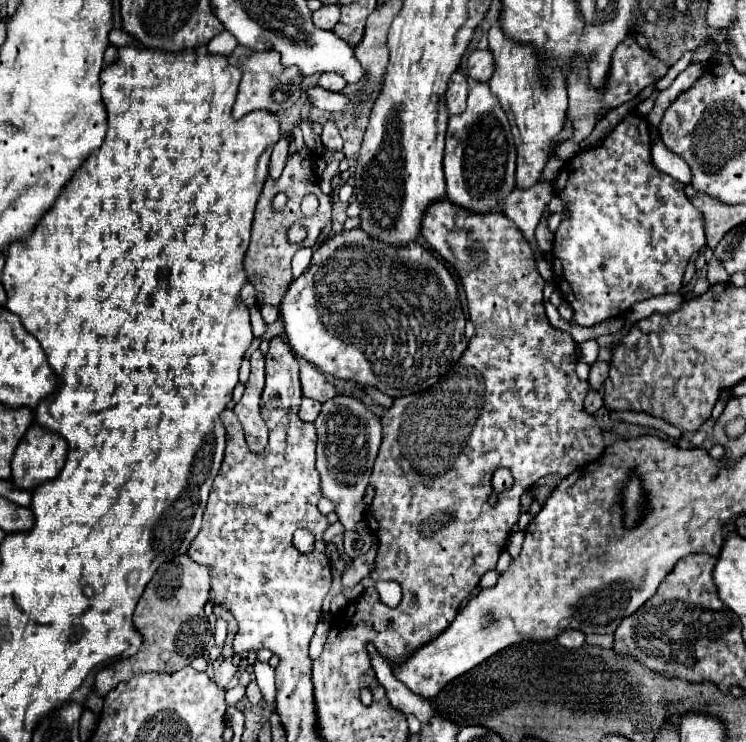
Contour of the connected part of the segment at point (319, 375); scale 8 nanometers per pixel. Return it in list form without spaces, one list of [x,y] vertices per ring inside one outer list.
[[[306,361],[300,363],[300,381],[302,381],[304,397],[318,399],[320,403],[340,395],[340,391],[328,381],[328,377],[322,371],[318,371],[314,365],[306,363]]]

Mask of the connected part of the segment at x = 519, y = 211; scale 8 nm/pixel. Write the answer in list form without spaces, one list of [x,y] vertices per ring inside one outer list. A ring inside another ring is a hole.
[[[540,179],[536,187],[522,193],[518,187],[502,201],[502,211],[522,229],[524,237],[530,241],[530,247],[536,251],[534,231],[544,215],[546,205],[552,199],[552,187],[548,181]]]

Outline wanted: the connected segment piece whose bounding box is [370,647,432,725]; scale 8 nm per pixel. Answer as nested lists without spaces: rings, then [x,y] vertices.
[[[370,647],[370,663],[374,667],[378,683],[386,689],[390,705],[402,713],[416,715],[420,719],[420,723],[424,725],[432,715],[430,703],[426,699],[418,697],[416,693],[412,693],[404,683],[400,683],[396,679],[390,671],[390,663],[386,659],[382,659],[382,655],[378,655],[378,651],[374,651],[374,647]]]

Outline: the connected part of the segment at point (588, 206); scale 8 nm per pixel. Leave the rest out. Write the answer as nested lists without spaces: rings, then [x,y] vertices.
[[[626,115],[596,147],[590,149],[582,149],[578,155],[574,155],[574,159],[570,159],[570,163],[564,163],[560,175],[554,181],[554,193],[560,197],[562,205],[564,205],[564,215],[562,223],[554,235],[554,263],[552,263],[552,271],[554,271],[554,283],[560,289],[560,293],[564,295],[564,299],[568,301],[568,305],[572,307],[574,315],[572,315],[572,323],[574,325],[582,325],[582,327],[592,327],[598,325],[610,317],[618,317],[624,315],[634,303],[656,297],[656,295],[664,295],[664,293],[678,293],[682,287],[682,279],[684,279],[684,271],[686,265],[690,263],[690,259],[700,251],[700,247],[706,245],[706,235],[704,235],[704,223],[702,223],[702,211],[698,211],[690,199],[686,197],[684,185],[676,179],[672,179],[670,175],[658,171],[652,165],[652,157],[650,157],[650,133],[648,133],[648,121],[640,115]]]

